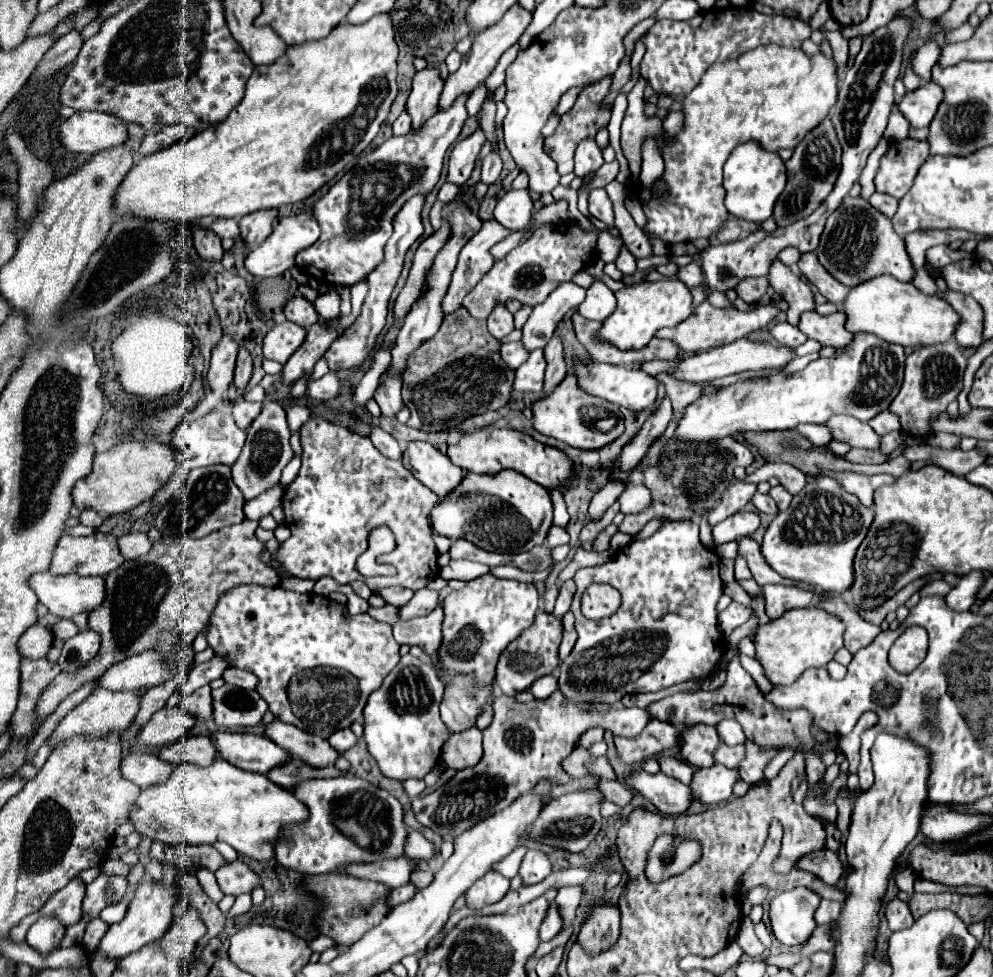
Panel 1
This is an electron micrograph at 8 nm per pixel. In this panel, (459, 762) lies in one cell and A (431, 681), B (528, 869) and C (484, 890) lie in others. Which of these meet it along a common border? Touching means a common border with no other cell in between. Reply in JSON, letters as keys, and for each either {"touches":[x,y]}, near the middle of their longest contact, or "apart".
{"A":{"touches":[443,746]},"B":"apart","C":"apart"}

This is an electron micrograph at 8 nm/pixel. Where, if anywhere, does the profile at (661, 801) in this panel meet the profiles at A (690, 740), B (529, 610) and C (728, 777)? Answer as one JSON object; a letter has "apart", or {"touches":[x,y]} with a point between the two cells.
{"A":"apart","B":"apart","C":{"touches":[690,792]}}

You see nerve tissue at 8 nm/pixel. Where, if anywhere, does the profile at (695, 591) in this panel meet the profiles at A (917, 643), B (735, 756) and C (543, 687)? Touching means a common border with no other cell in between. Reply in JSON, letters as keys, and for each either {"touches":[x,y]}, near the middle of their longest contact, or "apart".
{"A":"apart","B":"apart","C":{"touches":[557,683]}}

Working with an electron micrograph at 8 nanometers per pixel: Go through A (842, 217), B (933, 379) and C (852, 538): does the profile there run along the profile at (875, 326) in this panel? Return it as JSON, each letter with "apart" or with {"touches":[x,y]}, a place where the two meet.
{"A":{"touches":[880,275]},"B":{"touches":[932,343]},"C":"apart"}

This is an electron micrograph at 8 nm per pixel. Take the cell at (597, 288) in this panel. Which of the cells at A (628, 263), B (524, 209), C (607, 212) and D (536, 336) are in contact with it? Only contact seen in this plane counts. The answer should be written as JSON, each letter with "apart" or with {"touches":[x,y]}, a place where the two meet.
{"A":"apart","B":"apart","C":"apart","D":{"touches":[583,300]}}

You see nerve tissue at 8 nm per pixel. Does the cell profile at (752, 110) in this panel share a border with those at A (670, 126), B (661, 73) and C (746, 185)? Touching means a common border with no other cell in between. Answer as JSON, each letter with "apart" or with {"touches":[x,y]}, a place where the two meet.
{"A":{"touches":[682,125]},"B":{"touches":[736,59]},"C":{"touches":[725,162]}}

